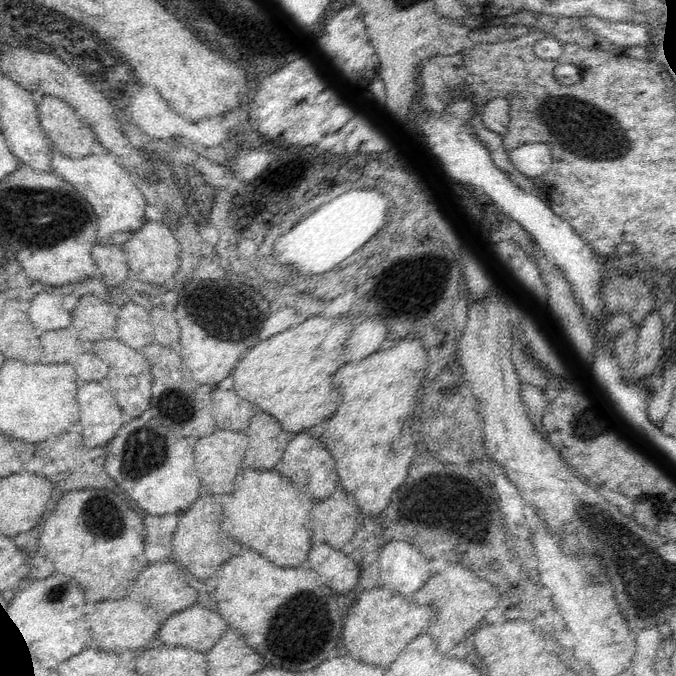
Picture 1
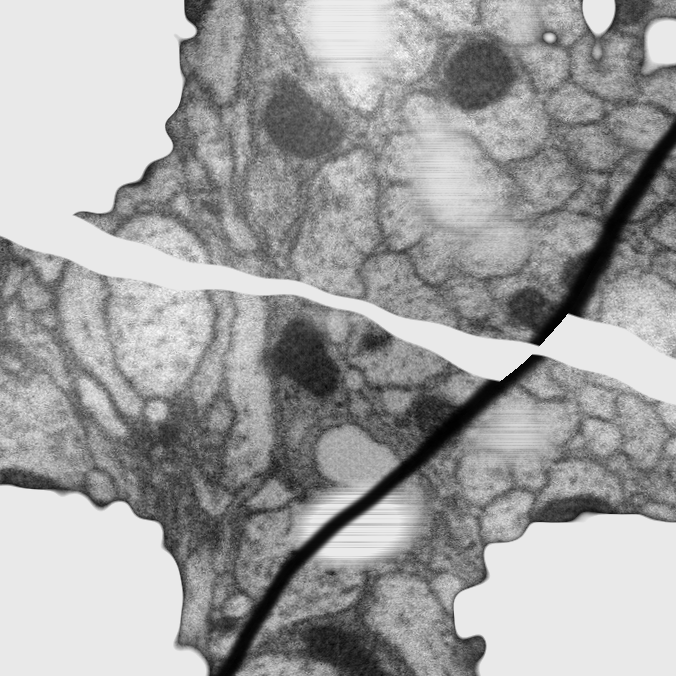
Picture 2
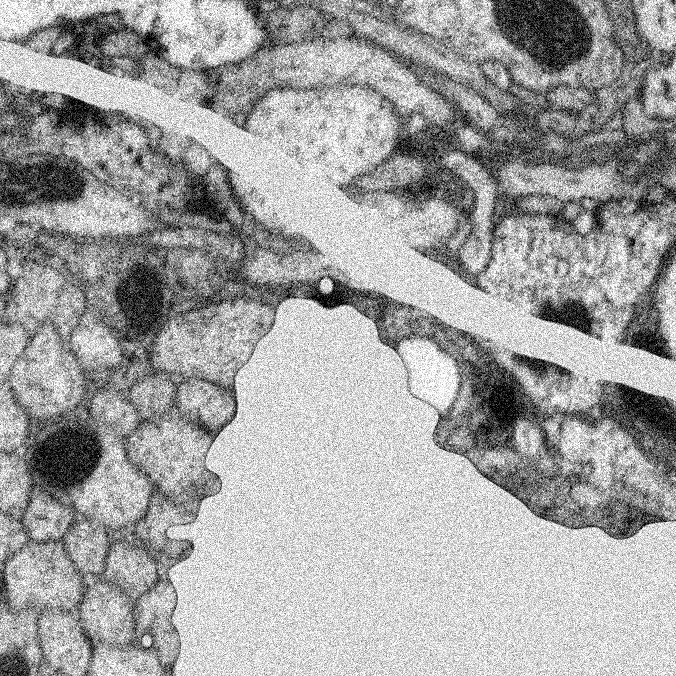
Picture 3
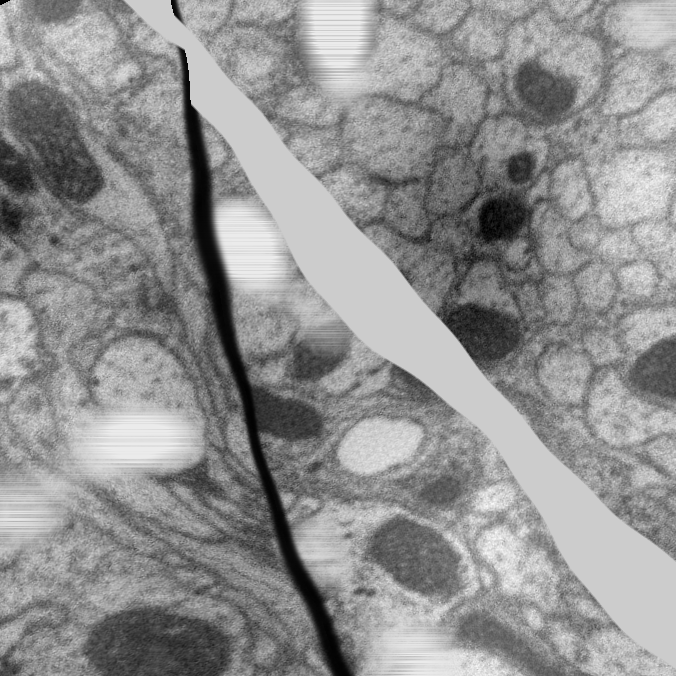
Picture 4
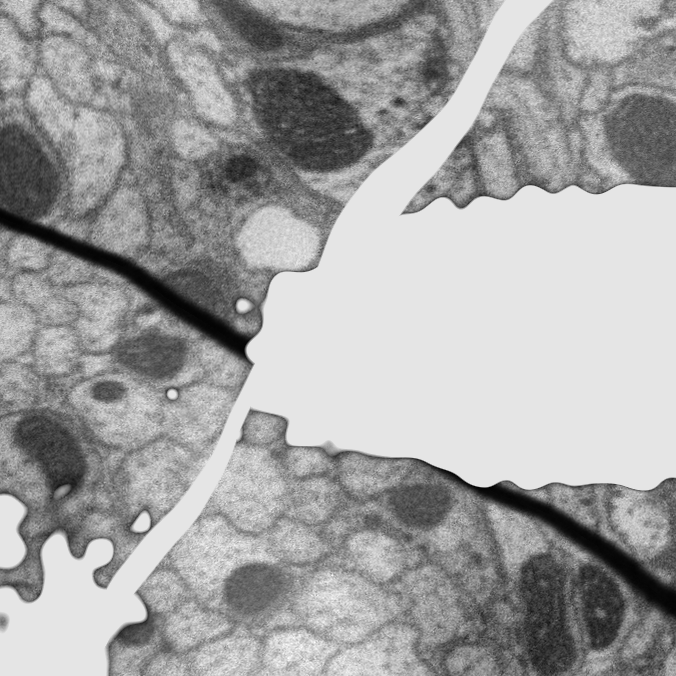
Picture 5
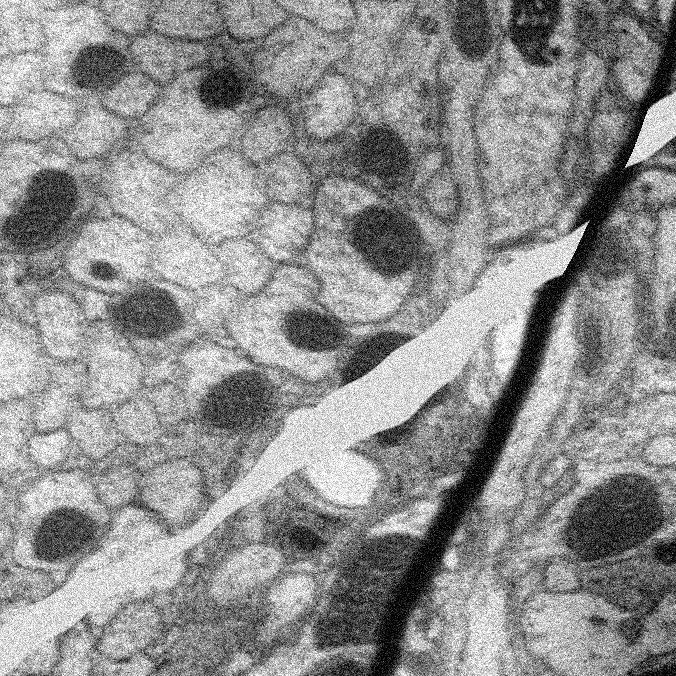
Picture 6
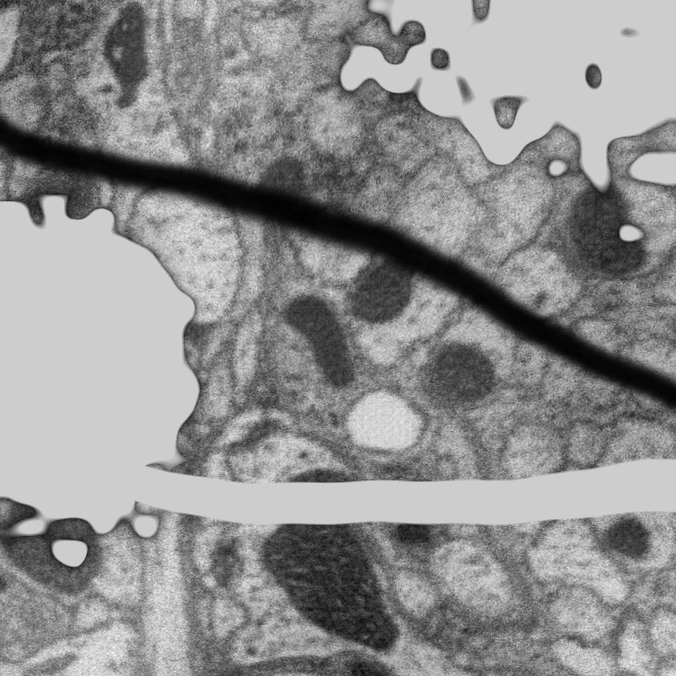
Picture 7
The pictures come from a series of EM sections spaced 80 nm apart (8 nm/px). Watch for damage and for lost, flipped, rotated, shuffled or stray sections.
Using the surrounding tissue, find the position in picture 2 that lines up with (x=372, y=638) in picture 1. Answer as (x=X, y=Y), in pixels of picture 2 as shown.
(x=409, y=35)

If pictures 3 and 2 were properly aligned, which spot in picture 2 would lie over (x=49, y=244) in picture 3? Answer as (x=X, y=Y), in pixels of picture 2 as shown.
(x=259, y=21)

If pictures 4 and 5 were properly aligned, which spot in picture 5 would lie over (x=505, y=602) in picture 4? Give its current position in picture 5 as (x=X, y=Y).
(x=222, y=47)

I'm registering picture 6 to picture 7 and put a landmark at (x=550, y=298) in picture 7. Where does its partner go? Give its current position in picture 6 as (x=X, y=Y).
(x=97, y=269)

